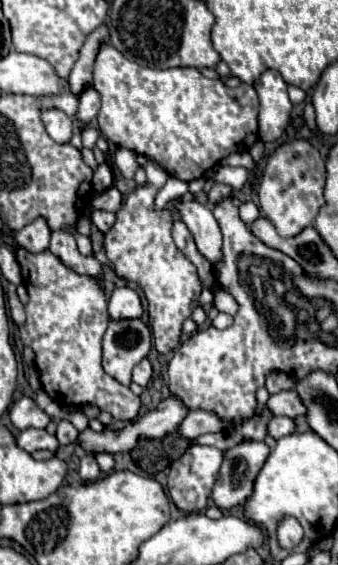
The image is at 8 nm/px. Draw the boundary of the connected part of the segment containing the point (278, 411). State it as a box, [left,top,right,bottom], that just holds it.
[268,390,306,418]

